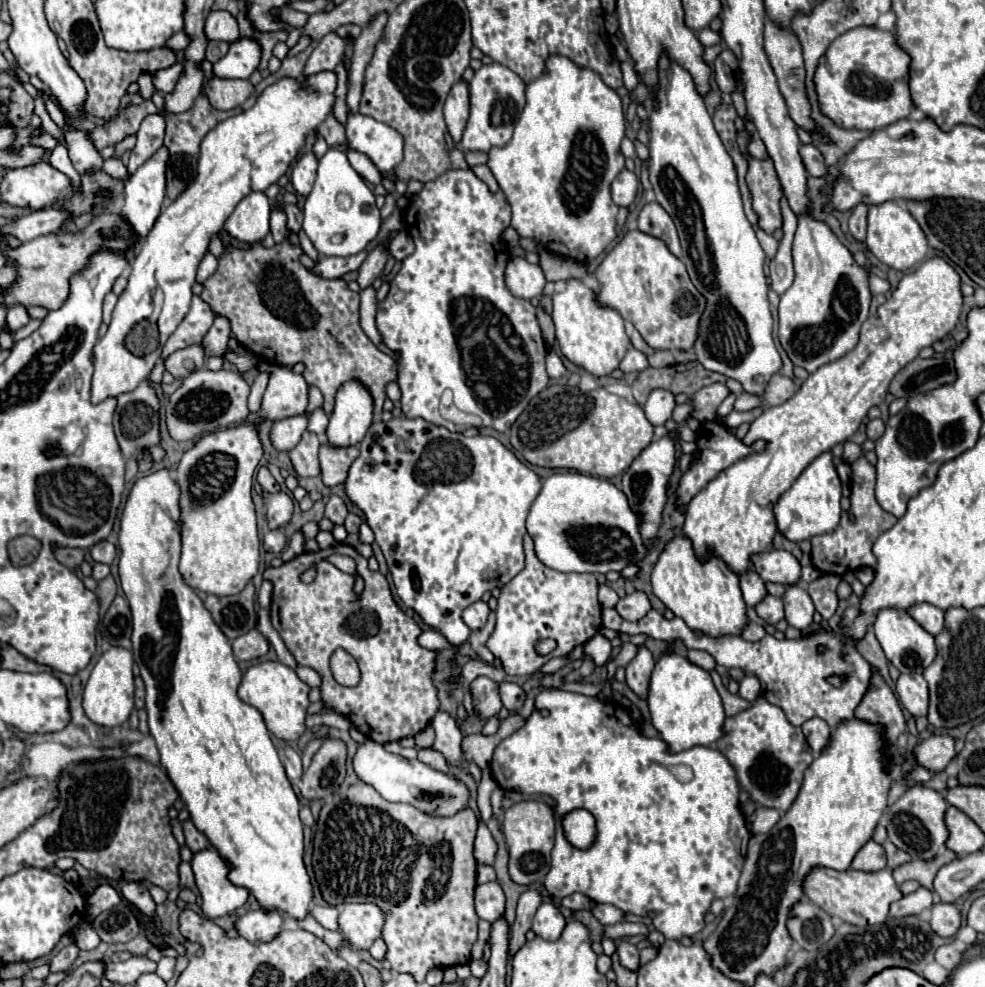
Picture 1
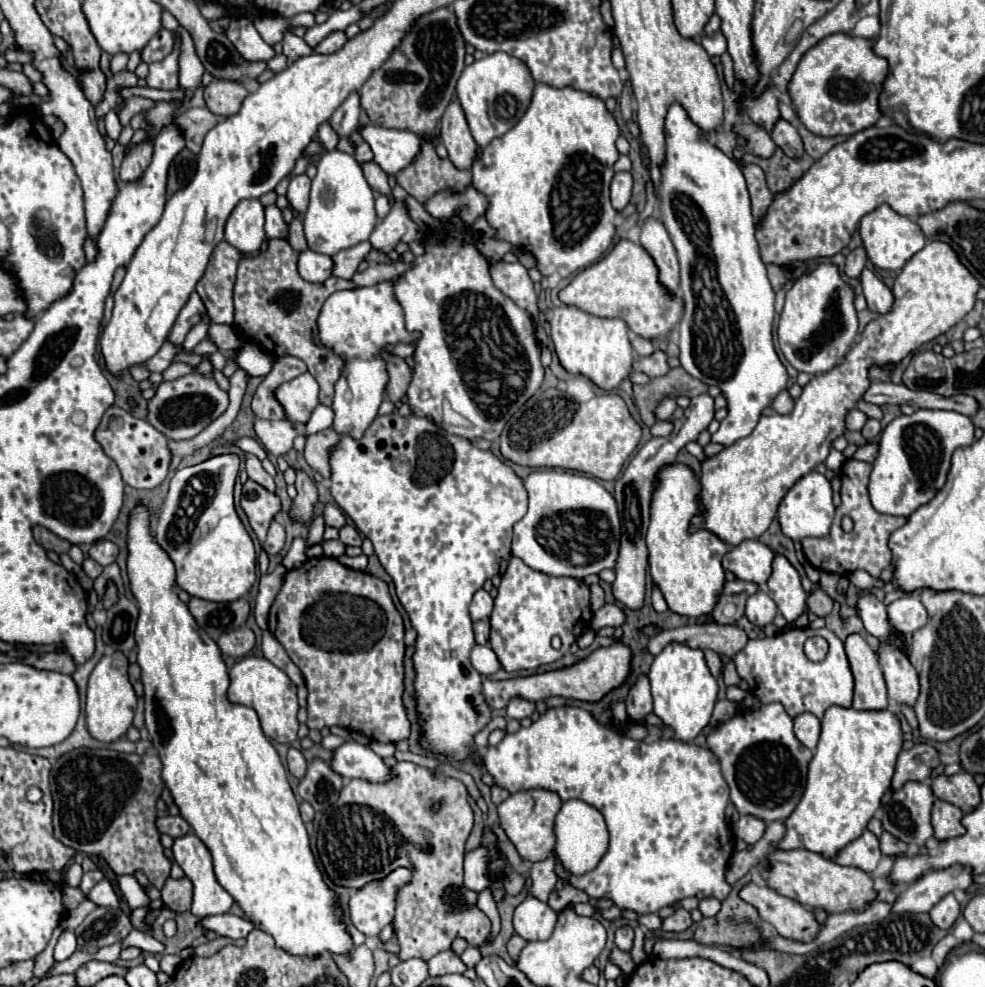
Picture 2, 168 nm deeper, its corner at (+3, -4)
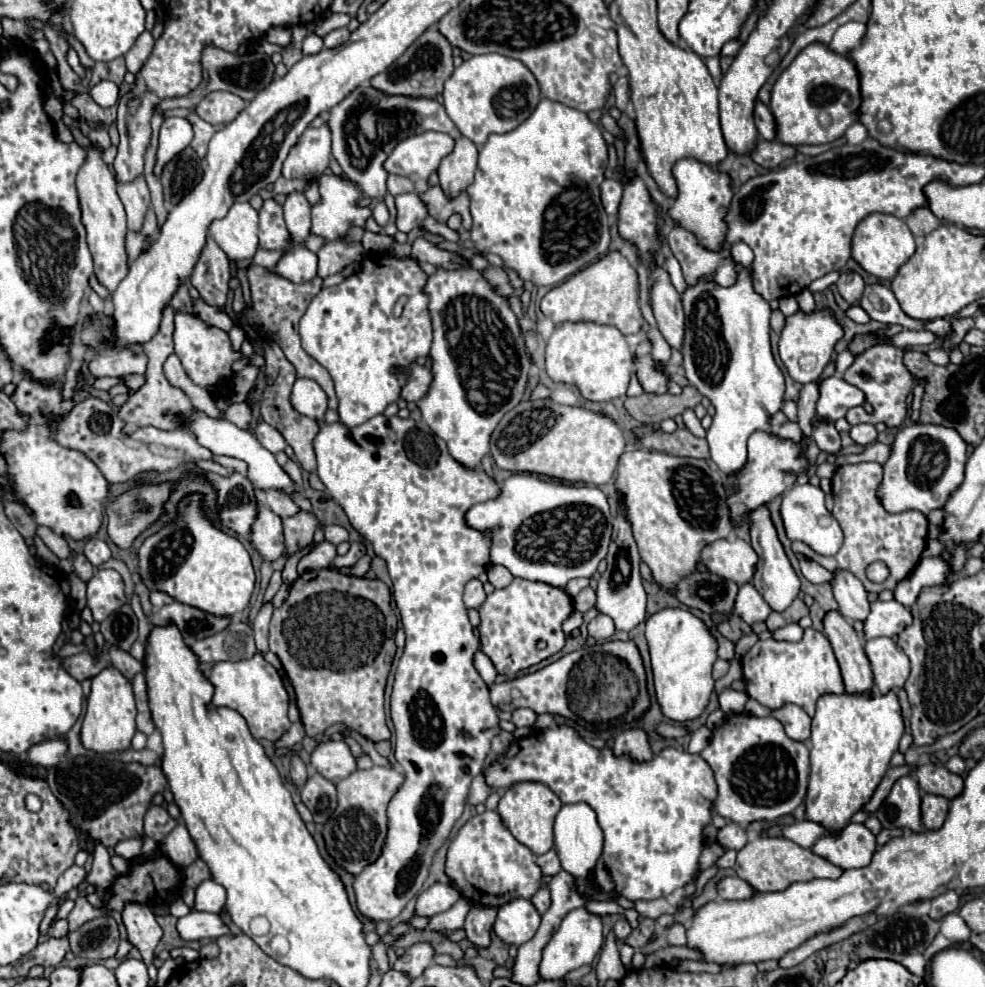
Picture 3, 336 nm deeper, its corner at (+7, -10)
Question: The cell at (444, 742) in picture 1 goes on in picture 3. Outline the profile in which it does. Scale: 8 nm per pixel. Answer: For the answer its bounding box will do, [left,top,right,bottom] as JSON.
[497,782,561,854]

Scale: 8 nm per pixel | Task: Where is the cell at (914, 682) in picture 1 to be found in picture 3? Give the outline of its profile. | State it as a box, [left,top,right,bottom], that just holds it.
[865,638,909,692]

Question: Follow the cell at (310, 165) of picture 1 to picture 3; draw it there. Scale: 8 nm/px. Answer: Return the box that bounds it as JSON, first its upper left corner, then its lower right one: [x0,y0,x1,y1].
[283,192,311,244]

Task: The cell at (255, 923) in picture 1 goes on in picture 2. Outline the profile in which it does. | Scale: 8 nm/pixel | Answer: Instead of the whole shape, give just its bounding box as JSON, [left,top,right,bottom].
[201,914,255,940]

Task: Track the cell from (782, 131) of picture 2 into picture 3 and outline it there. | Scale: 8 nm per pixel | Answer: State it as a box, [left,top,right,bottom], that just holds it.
[753,100,775,140]

